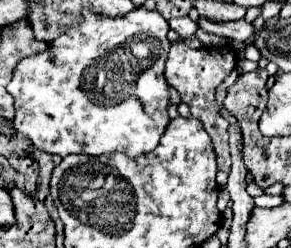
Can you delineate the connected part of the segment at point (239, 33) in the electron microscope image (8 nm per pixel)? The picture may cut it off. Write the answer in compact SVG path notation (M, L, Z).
M201 18L199 28L203 28L209 34L217 34L229 40L249 40L253 36L253 24L245 22L245 20L237 20L237 22L209 22L205 18Z

